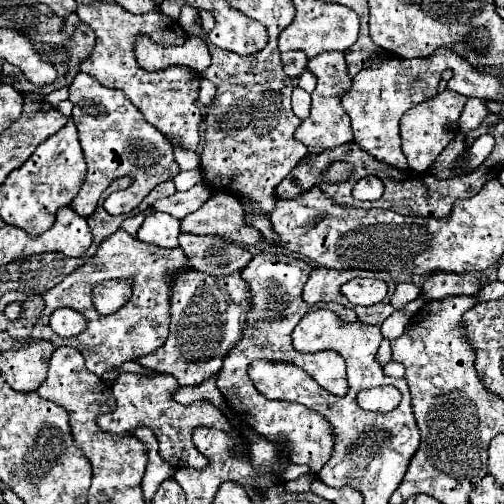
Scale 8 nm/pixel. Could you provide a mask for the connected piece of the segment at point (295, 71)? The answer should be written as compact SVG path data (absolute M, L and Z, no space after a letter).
M290 51L290 53L282 53L282 65L288 77L298 77L304 69L306 69L308 57L302 51Z

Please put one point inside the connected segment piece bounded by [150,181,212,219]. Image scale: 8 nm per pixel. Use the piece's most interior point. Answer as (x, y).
(180, 204)

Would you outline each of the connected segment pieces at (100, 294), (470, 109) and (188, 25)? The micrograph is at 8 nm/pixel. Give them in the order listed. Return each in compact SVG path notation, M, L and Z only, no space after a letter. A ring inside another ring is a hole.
M112 279L98 283L92 289L92 301L100 315L110 315L118 311L126 301L130 301L132 281L130 279Z
M468 99L458 121L459 133L464 135L470 133L472 129L476 129L482 123L482 119L486 115L488 115L488 109L482 99Z
M184 5L184 7L182 7L182 13L180 13L180 17L178 17L178 23L182 25L182 29L184 29L186 33L198 35L198 37L204 39L204 29L196 23L198 15L200 15L200 11L194 11L190 5Z

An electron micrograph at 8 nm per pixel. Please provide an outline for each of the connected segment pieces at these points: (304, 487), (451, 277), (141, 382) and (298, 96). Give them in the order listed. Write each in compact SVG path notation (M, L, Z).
M308 473L296 481L286 481L286 491L292 491L292 493L308 493L310 491L310 485L312 481L318 479L314 473Z
M436 273L426 279L422 287L422 299L444 299L448 295L476 295L480 291L480 281L466 273L466 275L456 275L456 273Z
M122 373L114 385L112 395L116 397L118 407L112 413L104 413L98 417L98 425L102 431L108 433L132 433L136 427L144 425L150 427L158 439L158 453L172 469L180 467L192 467L202 469L206 467L206 457L200 455L200 451L192 443L192 435L186 433L186 427L218 427L224 431L230 431L230 421L224 417L220 409L206 401L196 401L192 405L180 405L172 399L172 391L178 387L176 379L170 375L140 375L140 373Z
M296 87L292 93L292 109L300 119L306 119L310 115L310 95L300 87Z

